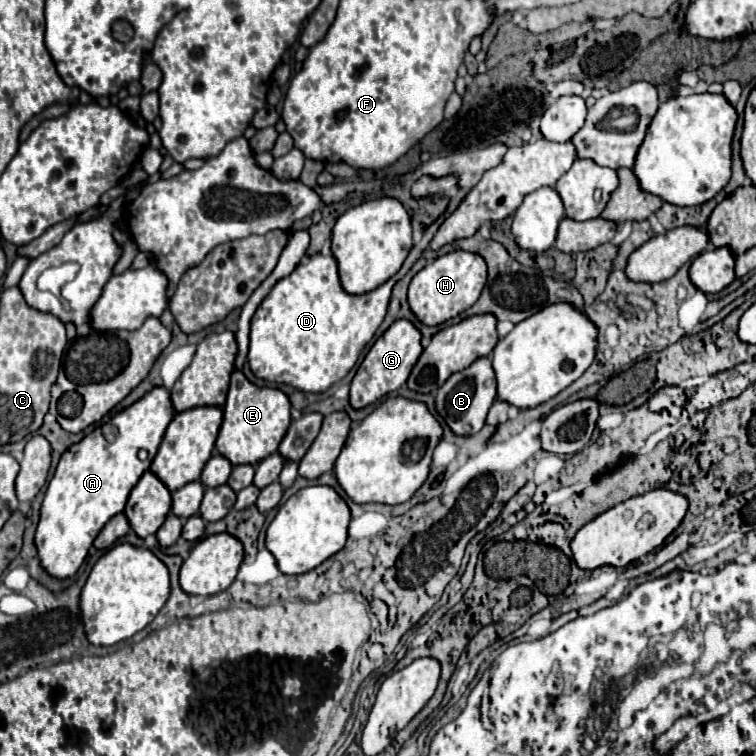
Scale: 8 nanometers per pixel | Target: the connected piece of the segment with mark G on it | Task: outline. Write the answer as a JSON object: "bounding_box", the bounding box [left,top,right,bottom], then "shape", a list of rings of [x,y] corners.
{"bounding_box":[350,320,422,410],"shape":[[[396,320],[370,348],[370,352],[366,354],[366,358],[362,360],[356,376],[352,378],[350,384],[350,406],[354,410],[366,408],[368,404],[378,402],[382,396],[398,390],[410,376],[416,360],[422,354],[422,346],[420,346],[420,332],[414,328],[412,322],[408,320]]]}

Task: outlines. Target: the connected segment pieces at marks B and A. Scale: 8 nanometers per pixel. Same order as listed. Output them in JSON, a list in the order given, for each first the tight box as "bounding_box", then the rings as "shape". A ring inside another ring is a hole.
[{"bounding_box":[436,358,496,436],"shape":[[[478,358],[466,370],[452,374],[436,394],[436,412],[438,418],[456,434],[456,436],[472,436],[476,434],[484,422],[486,414],[496,400],[496,378],[492,370],[492,362],[488,358]]]},{"bounding_box":[34,388,172,578],"shape":[[[154,388],[62,454],[46,488],[34,536],[40,564],[52,578],[74,576],[104,524],[124,510],[130,490],[150,468],[172,416],[170,394],[164,388]],[[140,450],[148,452],[148,460],[138,460]]]}]

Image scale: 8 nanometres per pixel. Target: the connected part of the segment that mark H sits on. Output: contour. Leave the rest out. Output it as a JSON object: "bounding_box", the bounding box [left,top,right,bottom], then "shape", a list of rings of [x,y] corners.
{"bounding_box":[408,252,486,326],"shape":[[[450,252],[422,268],[410,282],[408,304],[412,314],[426,326],[438,326],[470,308],[486,284],[486,262],[472,252]]]}

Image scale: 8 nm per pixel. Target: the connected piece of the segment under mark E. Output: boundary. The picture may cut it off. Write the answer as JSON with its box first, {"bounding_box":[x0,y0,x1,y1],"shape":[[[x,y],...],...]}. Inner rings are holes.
{"bounding_box":[216,370,290,466],"shape":[[[234,370],[222,414],[224,418],[216,440],[218,454],[228,458],[232,466],[254,466],[278,450],[278,444],[290,426],[290,400],[276,388],[258,388],[240,370]]]}

